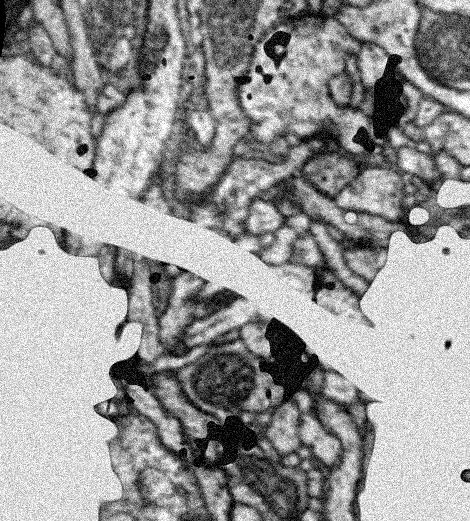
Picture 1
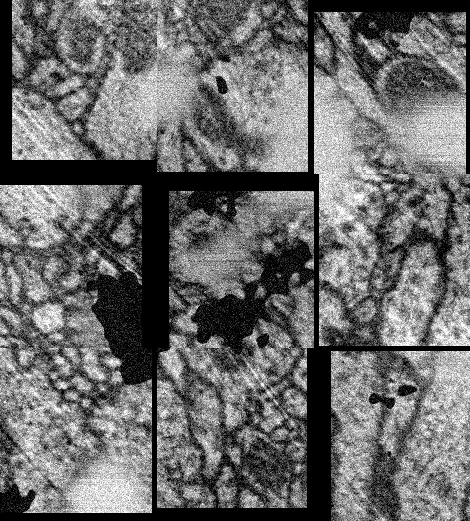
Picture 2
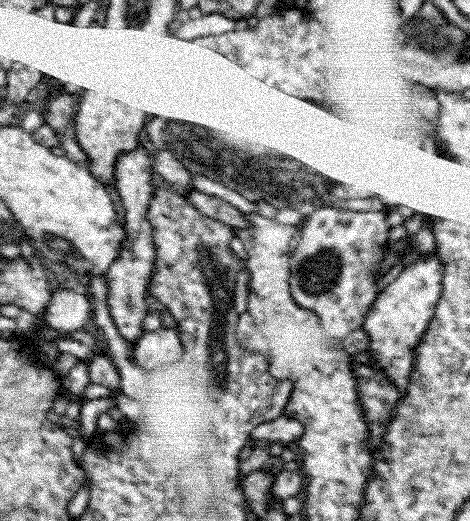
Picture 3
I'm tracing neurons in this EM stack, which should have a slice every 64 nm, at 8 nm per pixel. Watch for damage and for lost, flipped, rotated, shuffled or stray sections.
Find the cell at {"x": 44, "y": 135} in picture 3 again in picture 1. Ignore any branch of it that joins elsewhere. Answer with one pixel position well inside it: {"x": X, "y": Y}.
{"x": 110, "y": 98}

